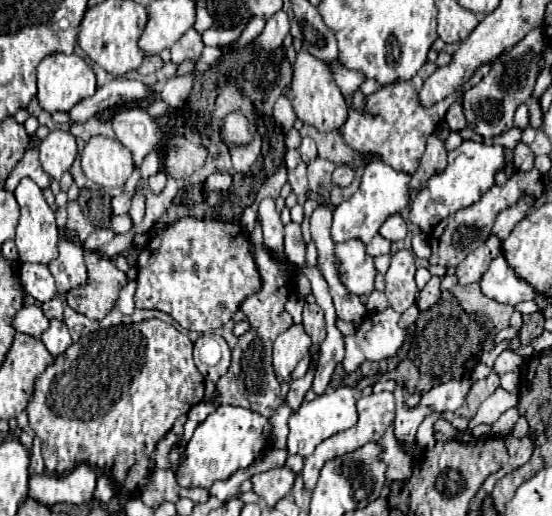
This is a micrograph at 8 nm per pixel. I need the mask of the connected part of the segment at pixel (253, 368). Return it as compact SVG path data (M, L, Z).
M253 246L253 256L257 262L263 286L257 294L249 296L241 306L241 310L245 310L245 314L251 322L251 330L247 334L239 336L239 342L233 348L231 366L227 370L227 374L219 378L219 382L215 386L219 390L219 404L249 408L253 412L263 414L265 418L271 418L275 414L275 410L283 404L281 386L279 386L279 380L277 380L273 364L271 364L271 346L273 346L273 340L293 324L291 316L285 312L285 302L295 288L293 286L295 268L285 272L283 264L273 260L273 256L269 256L269 252L263 250L261 246Z

